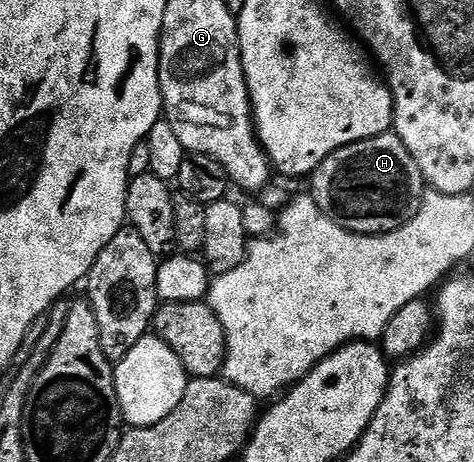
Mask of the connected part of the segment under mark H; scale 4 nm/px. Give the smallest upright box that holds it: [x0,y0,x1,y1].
[309,131,425,236]

